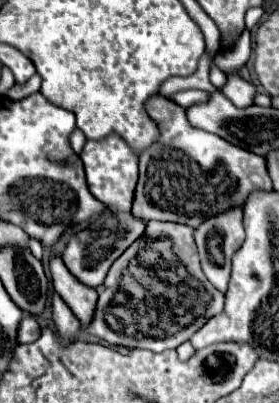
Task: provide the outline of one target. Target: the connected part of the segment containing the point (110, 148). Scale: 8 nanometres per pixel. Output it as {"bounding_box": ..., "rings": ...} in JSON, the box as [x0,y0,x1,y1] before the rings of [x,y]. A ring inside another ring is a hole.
{"bounding_box":[79,135,137,211],"rings":[[[109,135],[101,141],[87,141],[79,155],[85,165],[89,191],[101,199],[109,211],[131,211],[133,191],[137,185],[137,157],[133,155],[135,153],[117,135]]]}

